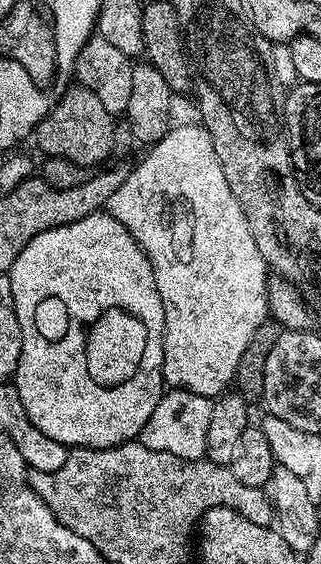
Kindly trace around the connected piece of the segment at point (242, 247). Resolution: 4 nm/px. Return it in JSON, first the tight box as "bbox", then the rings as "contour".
{"bbox":[106,125,270,400],"contour":[[[173,125],[168,133],[162,136],[162,140],[151,143],[148,155],[128,170],[126,180],[118,187],[118,192],[110,196],[106,210],[118,220],[134,236],[134,240],[146,252],[150,264],[154,268],[154,280],[158,284],[158,296],[162,296],[162,308],[164,309],[164,380],[169,387],[186,392],[194,392],[198,396],[206,396],[213,400],[220,397],[233,385],[238,360],[242,360],[242,352],[246,352],[246,344],[250,344],[250,336],[258,332],[262,323],[269,321],[268,313],[268,283],[270,271],[264,264],[262,252],[258,252],[258,244],[254,244],[254,236],[250,232],[250,224],[238,204],[234,200],[234,192],[230,192],[230,184],[226,184],[226,176],[222,173],[222,164],[218,160],[218,152],[214,152],[212,141],[203,125],[179,126]]]}

